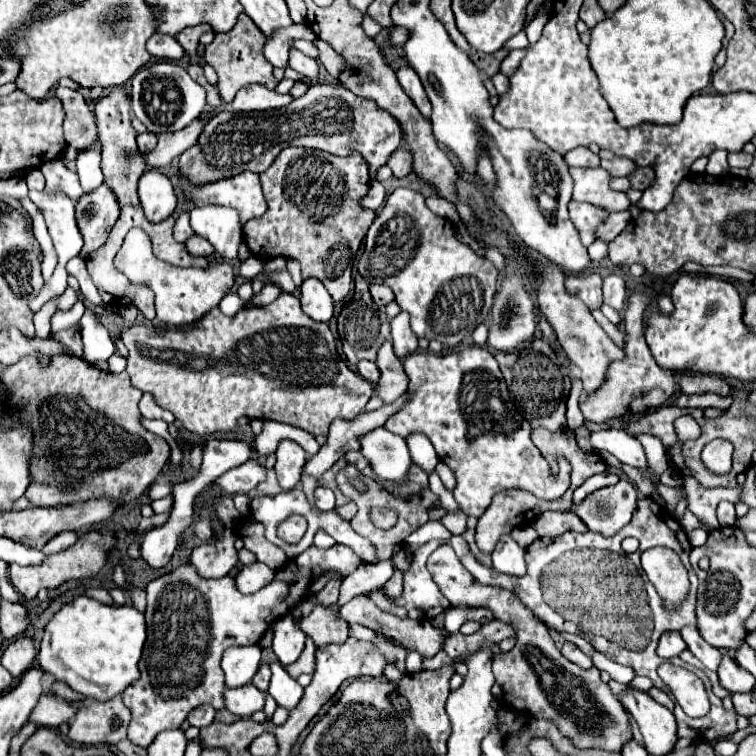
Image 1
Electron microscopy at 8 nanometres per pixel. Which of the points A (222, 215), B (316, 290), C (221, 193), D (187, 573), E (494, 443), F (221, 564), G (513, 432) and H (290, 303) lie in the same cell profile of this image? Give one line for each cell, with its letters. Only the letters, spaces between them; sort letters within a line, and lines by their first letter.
A
B
C
D
E G
F
H

